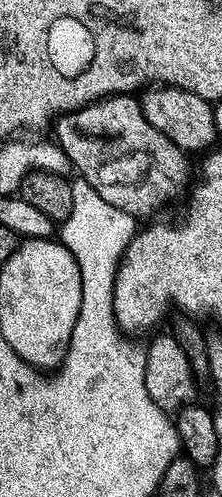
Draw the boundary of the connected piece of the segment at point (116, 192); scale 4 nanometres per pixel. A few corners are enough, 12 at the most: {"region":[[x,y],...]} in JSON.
{"region":[[113,94],[54,123],[102,200],[137,219],[183,188],[189,155]]}

